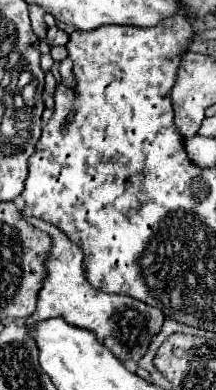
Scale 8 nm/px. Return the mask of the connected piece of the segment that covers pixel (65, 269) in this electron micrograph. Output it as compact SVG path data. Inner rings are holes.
M32 215L24 217L30 225L42 229L52 237L52 249L50 259L46 259L46 283L38 291L38 307L30 319L26 319L28 327L34 327L36 323L50 319L50 317L62 317L66 323L92 331L122 363L126 361L138 361L142 355L146 355L150 341L154 335L160 333L164 317L158 307L150 307L138 299L130 299L130 295L110 295L94 289L82 271L82 251L58 227L36 219Z

